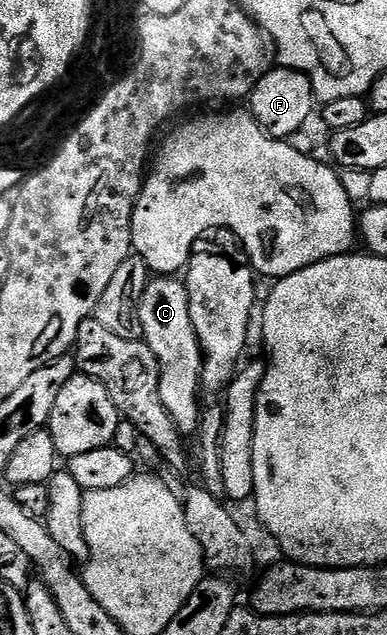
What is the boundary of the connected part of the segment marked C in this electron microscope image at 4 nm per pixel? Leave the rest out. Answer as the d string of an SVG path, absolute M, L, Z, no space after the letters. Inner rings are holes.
M175 276L152 277L143 293L139 315L143 341L151 349L153 356L157 356L161 404L165 404L165 412L173 416L173 424L177 424L180 434L198 435L201 421L199 390L201 391L203 376L203 349L199 346L199 337L193 328L193 316L189 316L186 285Z

